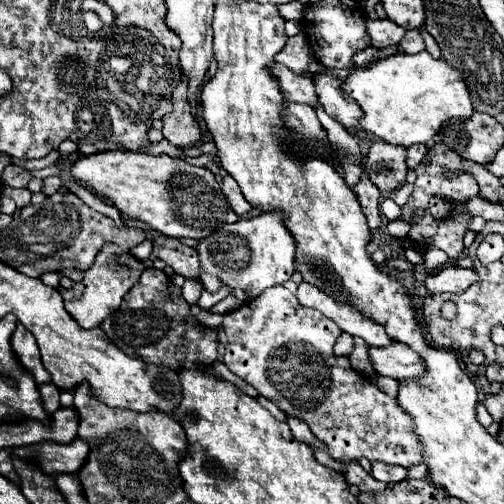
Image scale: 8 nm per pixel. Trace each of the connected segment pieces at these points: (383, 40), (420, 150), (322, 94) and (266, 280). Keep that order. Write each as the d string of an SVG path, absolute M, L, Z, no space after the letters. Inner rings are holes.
M369 20L367 32L371 36L373 46L389 48L389 46L397 46L407 30L401 28L399 24L393 24L391 20Z
M413 144L413 146L409 146L409 156L407 156L409 168L415 168L427 156L427 152L429 152L429 148L425 144Z
M356 65L350 69L321 68L319 72L311 74L319 104L325 108L325 112L341 122L351 134L363 132L357 124L357 118L361 116L361 108L353 102L353 98L347 98L341 84L349 76L349 72L355 70Z
M263 212L255 218L241 218L233 224L225 224L225 228L219 228L213 236L199 240L195 248L205 272L217 276L231 288L245 290L249 296L259 296L263 290L283 284L295 272L295 244L293 234L285 228L285 212Z

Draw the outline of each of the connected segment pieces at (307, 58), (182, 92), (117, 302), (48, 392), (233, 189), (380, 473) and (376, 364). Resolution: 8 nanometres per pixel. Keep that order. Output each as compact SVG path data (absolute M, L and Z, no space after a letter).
M297 34L287 40L287 46L277 54L275 60L279 64L285 64L293 74L303 76L303 74L307 74L307 68L313 60L313 52L311 52L305 36Z
M183 78L177 88L173 90L173 112L163 118L163 136L177 148L189 148L195 146L201 138L199 124L195 116L189 110L187 100L187 80Z
M109 242L101 248L101 252L97 254L97 260L87 270L83 270L83 280L75 282L71 288L59 286L59 292L63 296L67 312L83 328L97 328L107 316L117 312L117 308L121 306L121 300L133 288L133 284L137 284L143 270L145 266L141 260L131 256L127 250L121 250L117 244Z
M49 382L49 384L41 384L39 386L39 392L41 392L41 400L43 400L43 408L45 412L51 416L55 410L59 410L59 388Z
M225 176L225 178L223 178L221 190L223 190L223 194L225 194L227 202L231 204L233 212L235 212L237 216L245 216L245 214L249 214L249 212L253 210L253 206L251 206L251 204L245 200L245 196L241 194L239 184L237 184L231 176Z
M373 462L371 476L373 476L375 480L379 480L379 482L395 484L395 482L401 482L401 480L407 478L407 468L391 466L391 464L381 464L381 462Z
M393 342L387 348L369 348L369 356L375 372L381 376L401 380L421 376L421 372L425 372L425 362L407 344Z

